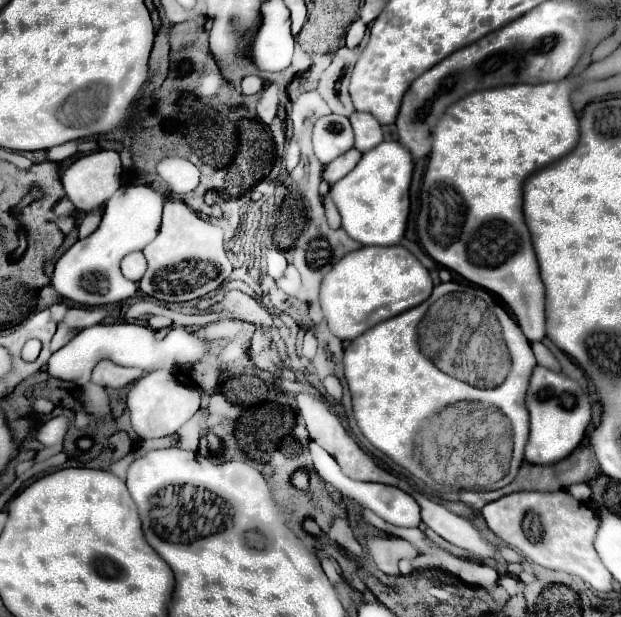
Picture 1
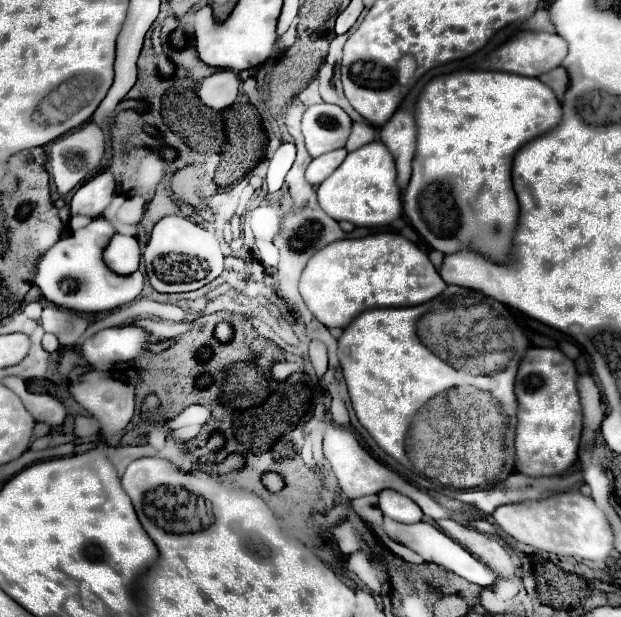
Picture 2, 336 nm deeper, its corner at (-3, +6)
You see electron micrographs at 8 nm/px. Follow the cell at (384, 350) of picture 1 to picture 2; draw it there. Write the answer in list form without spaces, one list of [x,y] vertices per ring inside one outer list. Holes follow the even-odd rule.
[[[427,304],[367,310],[343,330],[337,352],[359,422],[391,458],[405,466],[407,454],[403,452],[403,436],[407,434],[411,416],[415,416],[415,412],[431,400],[435,392],[455,386],[487,388],[487,384],[491,384],[487,376],[473,376],[463,370],[455,370],[419,342],[415,322],[425,312]]]

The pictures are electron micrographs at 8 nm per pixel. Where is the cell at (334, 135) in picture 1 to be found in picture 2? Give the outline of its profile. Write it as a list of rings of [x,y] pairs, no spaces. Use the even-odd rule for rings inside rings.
[[[323,102],[309,106],[301,122],[309,154],[315,158],[325,152],[343,148],[351,134],[351,124],[353,122],[347,112],[335,104]]]

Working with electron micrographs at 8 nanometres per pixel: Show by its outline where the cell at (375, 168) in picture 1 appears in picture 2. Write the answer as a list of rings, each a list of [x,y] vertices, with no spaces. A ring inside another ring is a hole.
[[[371,142],[349,152],[345,162],[317,188],[319,206],[337,222],[347,220],[355,226],[387,226],[401,214],[401,194],[395,176],[395,160],[383,142]]]

